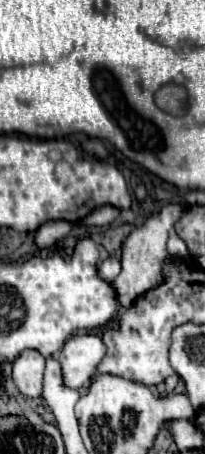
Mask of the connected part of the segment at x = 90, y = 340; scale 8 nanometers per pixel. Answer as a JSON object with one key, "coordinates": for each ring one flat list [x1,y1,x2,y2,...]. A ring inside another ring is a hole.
{"coordinates":[[74,335,66,341,64,349,58,355,62,365,64,385,70,389,80,389,86,385,102,357,106,355,106,347,98,335]]}

